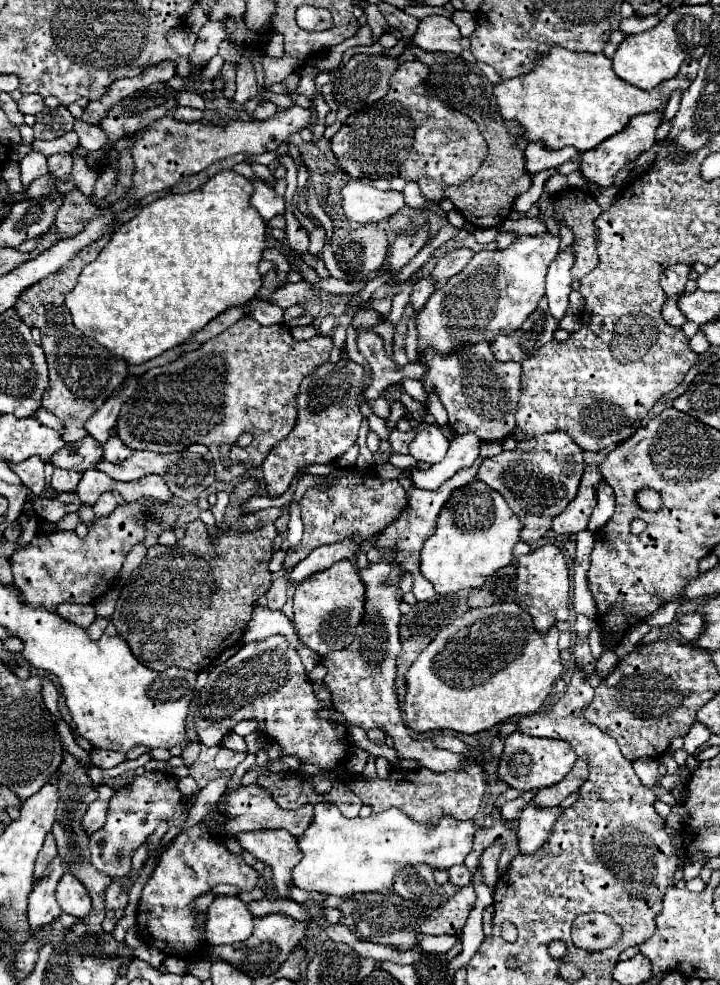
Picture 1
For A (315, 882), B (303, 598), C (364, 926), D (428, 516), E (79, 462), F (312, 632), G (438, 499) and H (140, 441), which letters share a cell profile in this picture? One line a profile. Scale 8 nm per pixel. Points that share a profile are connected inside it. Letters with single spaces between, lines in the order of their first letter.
A
B F
C
D G
E
H

